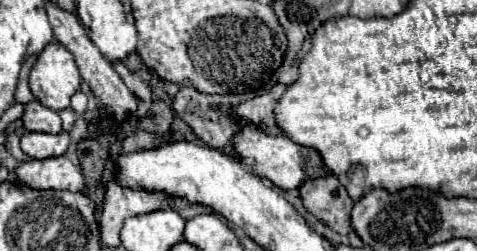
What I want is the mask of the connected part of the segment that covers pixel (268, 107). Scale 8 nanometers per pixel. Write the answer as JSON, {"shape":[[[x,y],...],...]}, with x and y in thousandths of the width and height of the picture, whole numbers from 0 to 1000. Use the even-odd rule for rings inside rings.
{"shape":[[[577,339],[572,355],[556,363],[551,378],[526,394],[526,402],[514,402],[497,426],[497,458],[514,482],[526,482],[535,498],[543,498],[556,530],[568,530],[568,538],[593,538],[593,522],[581,506],[581,482],[577,482],[577,418],[581,402],[593,386],[593,371],[602,363],[597,339]]]}

